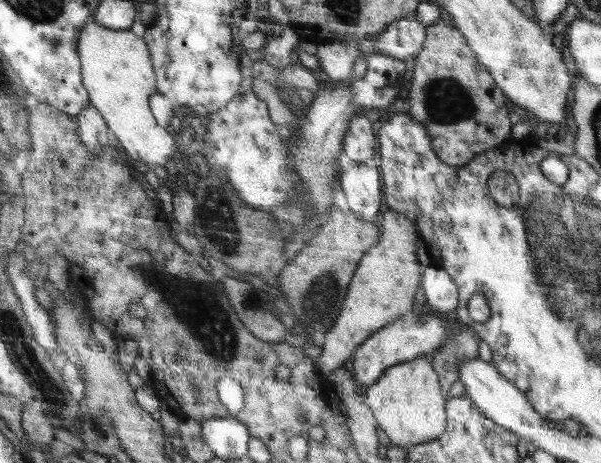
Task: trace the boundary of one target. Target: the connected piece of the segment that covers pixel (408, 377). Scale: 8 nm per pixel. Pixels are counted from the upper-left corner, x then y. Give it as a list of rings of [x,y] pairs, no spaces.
[[[417,357],[387,369],[375,384],[367,387],[364,403],[371,408],[392,445],[414,447],[444,433],[447,427],[446,401],[440,387],[440,374],[433,370],[428,358]]]

